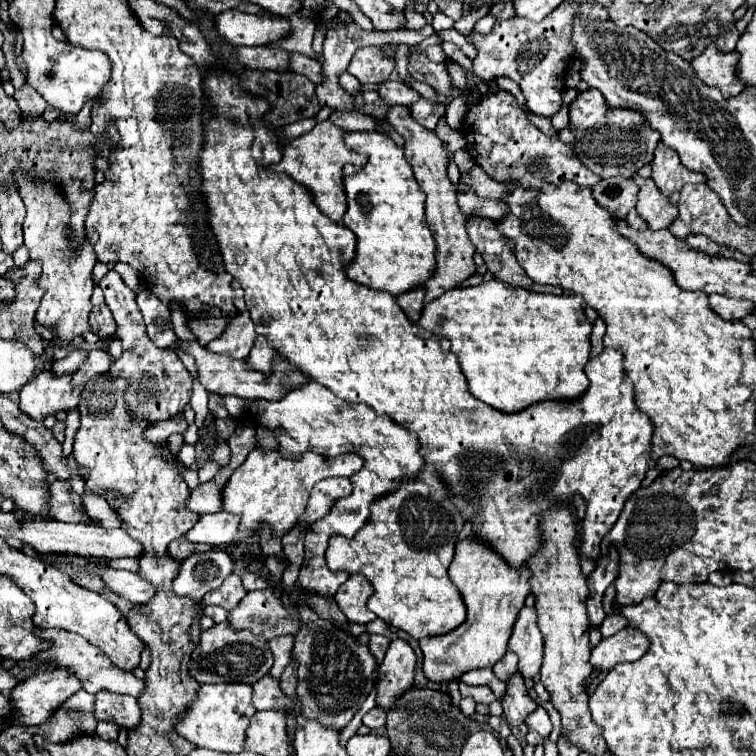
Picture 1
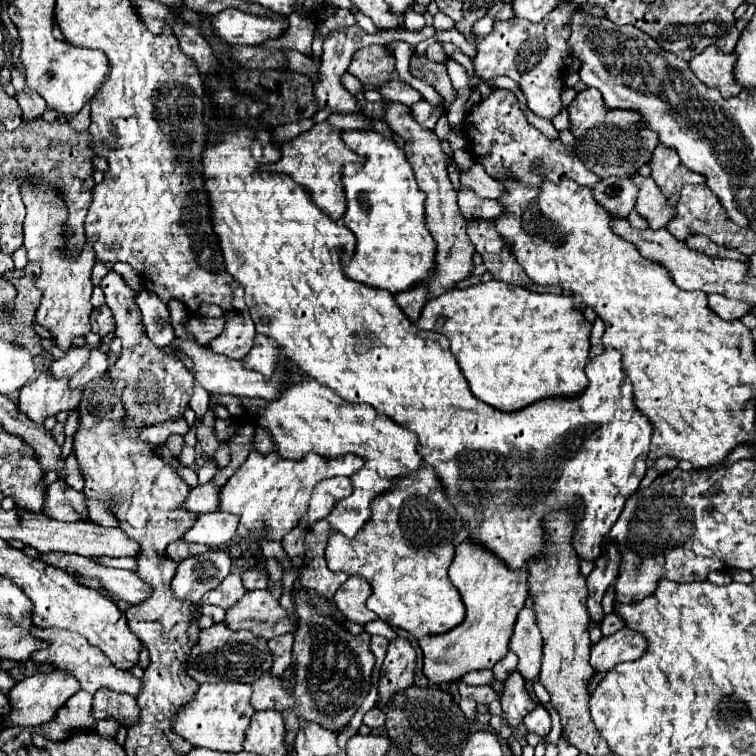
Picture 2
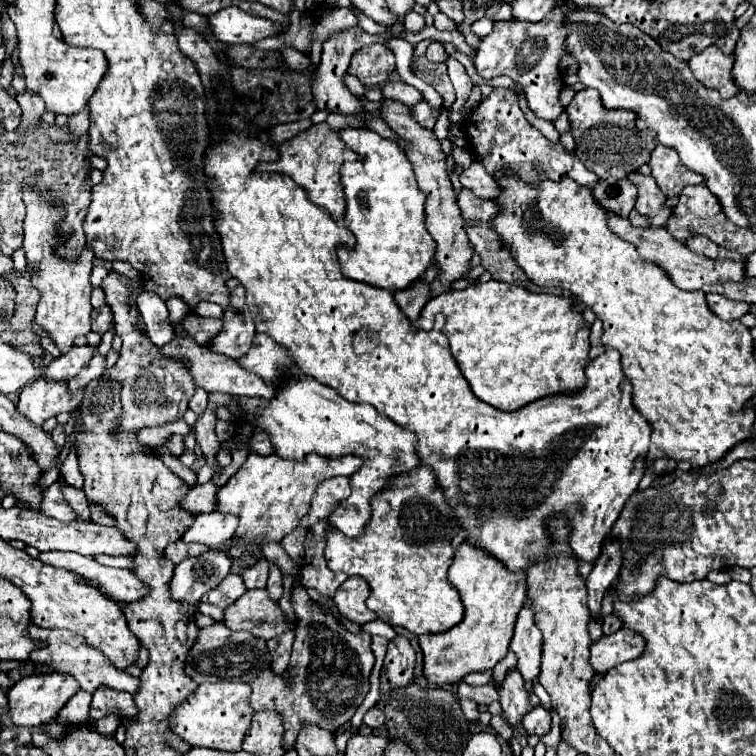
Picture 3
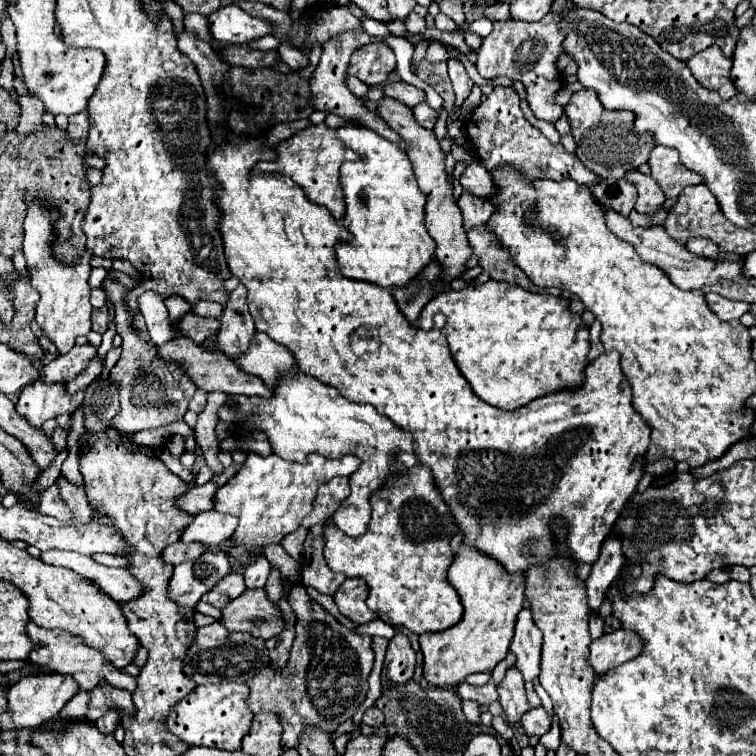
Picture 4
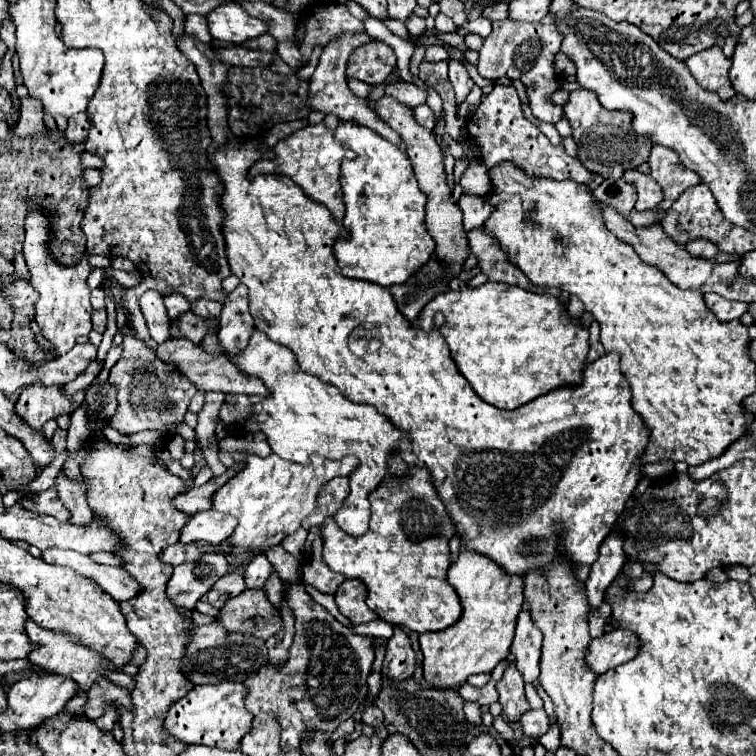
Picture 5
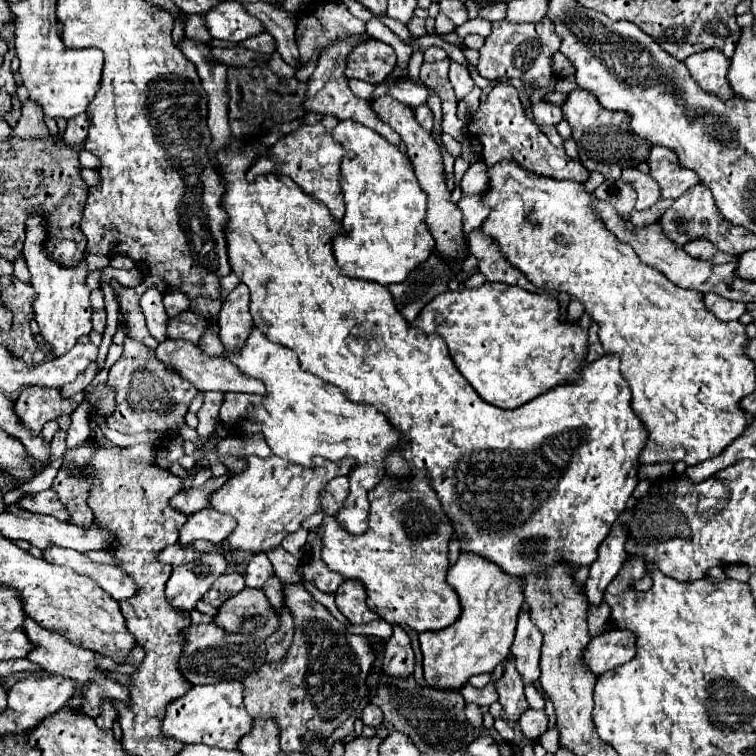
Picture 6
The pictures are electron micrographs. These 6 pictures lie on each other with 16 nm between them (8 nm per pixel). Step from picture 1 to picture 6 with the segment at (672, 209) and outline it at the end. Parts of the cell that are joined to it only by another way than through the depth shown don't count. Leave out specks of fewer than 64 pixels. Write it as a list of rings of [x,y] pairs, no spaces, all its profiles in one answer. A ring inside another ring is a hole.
[[[626,168],[624,174],[622,174],[622,180],[638,192],[636,210],[650,208],[654,202],[660,200],[660,188],[658,188],[656,180],[650,174],[640,172],[638,168]]]

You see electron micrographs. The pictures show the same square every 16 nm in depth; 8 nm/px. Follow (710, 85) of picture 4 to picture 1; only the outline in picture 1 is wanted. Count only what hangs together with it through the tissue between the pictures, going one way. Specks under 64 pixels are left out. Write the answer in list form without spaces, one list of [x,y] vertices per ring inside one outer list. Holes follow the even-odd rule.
[[[708,46],[700,56],[690,60],[692,70],[696,76],[722,92],[724,98],[736,96],[744,90],[744,86],[736,80],[734,68],[736,68],[736,52],[720,52],[716,46]]]

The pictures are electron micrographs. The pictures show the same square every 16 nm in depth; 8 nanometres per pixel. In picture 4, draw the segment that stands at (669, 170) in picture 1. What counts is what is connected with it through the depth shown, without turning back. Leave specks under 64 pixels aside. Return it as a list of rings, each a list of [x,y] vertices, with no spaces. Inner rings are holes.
[[[654,146],[648,164],[652,170],[652,178],[658,182],[666,198],[678,198],[684,188],[702,182],[702,178],[696,172],[680,164],[678,152],[672,148]]]

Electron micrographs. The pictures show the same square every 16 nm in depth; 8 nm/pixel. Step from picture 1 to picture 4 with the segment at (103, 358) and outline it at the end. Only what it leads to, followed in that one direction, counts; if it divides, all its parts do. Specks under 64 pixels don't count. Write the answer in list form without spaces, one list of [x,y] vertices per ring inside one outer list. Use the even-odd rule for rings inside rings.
[[[94,358],[94,360],[88,364],[88,368],[84,368],[84,372],[80,372],[80,376],[76,376],[76,380],[72,380],[72,382],[66,384],[66,392],[68,392],[68,394],[74,394],[74,392],[78,392],[78,390],[84,390],[94,378],[100,376],[102,368],[104,368],[104,360]]]

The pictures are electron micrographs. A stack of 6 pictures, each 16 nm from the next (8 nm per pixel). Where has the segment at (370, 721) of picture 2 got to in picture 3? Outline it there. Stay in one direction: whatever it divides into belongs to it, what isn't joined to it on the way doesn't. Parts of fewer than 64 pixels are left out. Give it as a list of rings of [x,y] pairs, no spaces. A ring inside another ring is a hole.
[[[376,706],[370,708],[370,710],[364,714],[364,724],[370,726],[370,728],[382,726],[382,724],[384,724],[384,714],[382,714],[382,710],[378,710]]]

